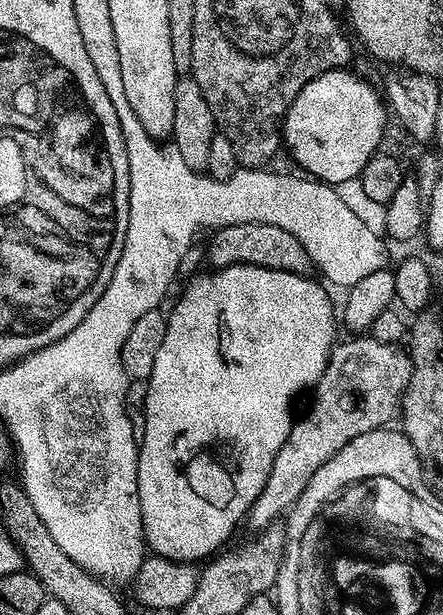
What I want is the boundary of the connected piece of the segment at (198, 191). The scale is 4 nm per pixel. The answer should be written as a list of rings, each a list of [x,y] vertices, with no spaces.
[[[94,50],[92,66],[96,66],[96,74],[100,74],[100,82],[104,82],[104,90],[108,94],[108,98],[112,98],[112,106],[116,106],[116,118],[120,118],[120,126],[124,134],[124,146],[128,154],[128,174],[130,175],[130,193],[128,194],[128,226],[130,228],[126,231],[120,262],[116,262],[116,270],[112,274],[104,294],[100,294],[100,298],[94,303],[92,310],[88,310],[88,314],[84,314],[84,322],[80,322],[80,326],[76,326],[76,330],[72,330],[64,338],[50,344],[54,348],[54,388],[44,388],[44,454],[62,456],[62,545],[60,545],[60,550],[64,550],[64,554],[68,554],[68,558],[72,558],[72,562],[79,564],[90,575],[98,577],[103,582],[113,582],[118,585],[124,583],[125,580],[127,583],[136,574],[136,570],[140,570],[143,559],[148,552],[142,534],[142,511],[140,510],[140,494],[138,493],[139,441],[134,440],[132,424],[128,420],[128,414],[125,413],[125,390],[128,377],[122,365],[124,338],[128,338],[128,330],[132,330],[132,326],[136,326],[136,318],[140,318],[140,314],[145,312],[155,311],[161,305],[158,303],[165,298],[166,291],[169,290],[170,283],[173,282],[174,275],[177,274],[178,267],[182,264],[182,259],[189,254],[190,247],[193,246],[194,239],[197,238],[201,228],[217,230],[224,226],[243,224],[244,222],[260,222],[268,226],[280,226],[280,230],[288,230],[288,234],[295,236],[302,249],[308,254],[311,265],[322,271],[323,277],[321,276],[321,279],[323,281],[331,280],[332,283],[339,284],[339,289],[348,289],[356,282],[360,282],[360,278],[364,278],[366,274],[376,274],[376,270],[387,267],[386,248],[382,245],[382,235],[385,233],[386,205],[376,202],[370,197],[364,190],[361,179],[340,182],[335,187],[333,184],[324,184],[302,174],[285,176],[282,172],[274,173],[266,168],[240,166],[228,179],[214,180],[205,171],[190,168],[188,162],[184,162],[184,158],[180,158],[180,154],[173,146],[154,148],[155,137],[150,136],[148,130],[144,130],[144,126],[140,126],[140,118],[136,118],[132,106],[128,106],[128,98],[124,98],[124,81],[122,81],[121,75],[110,74],[106,70],[106,66],[102,66],[100,50]]]

